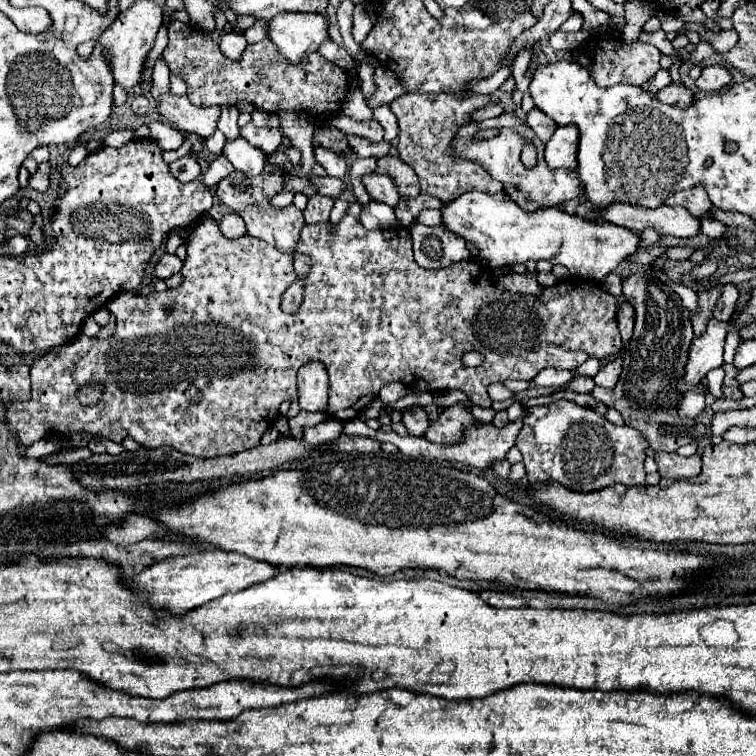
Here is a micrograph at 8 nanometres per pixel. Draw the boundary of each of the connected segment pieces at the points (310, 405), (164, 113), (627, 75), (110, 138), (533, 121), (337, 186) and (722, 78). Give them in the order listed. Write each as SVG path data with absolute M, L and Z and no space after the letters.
M307 362L299 374L299 408L307 412L325 412L327 410L327 390L329 378L321 362Z
M169 92L157 100L155 108L161 114L161 118L165 118L169 124L173 124L181 132L209 138L217 130L217 120L219 120L217 106L199 108L199 106L193 106L187 96L175 96Z
M595 38L587 44L585 50L593 58L593 66L589 68L589 72L599 86L613 86L613 84L645 86L659 70L661 52L651 44L643 44L643 42L625 44L621 38Z
M113 130L105 136L103 144L105 146L121 146L121 144L127 144L129 140L133 138L133 132L131 130Z
M533 108L533 110L527 114L527 124L535 130L535 134L537 134L543 142L547 142L547 140L553 136L555 128L557 128L557 124L555 124L545 112L541 112L541 110L537 110L537 108Z
M323 176L323 178L311 178L311 182L317 186L319 194L323 196L331 196L331 198L339 198L339 194L345 188L345 182L339 178L331 178L331 176Z
M713 64L713 66L703 68L703 74L695 80L695 84L703 92L721 92L729 86L731 80L733 80L733 76L725 66Z

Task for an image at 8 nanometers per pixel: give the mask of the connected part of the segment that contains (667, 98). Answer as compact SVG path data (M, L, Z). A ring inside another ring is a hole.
M669 84L667 88L663 88L657 94L659 102L671 104L671 106L679 106L679 108L687 108L693 102L693 90L689 90L683 84Z

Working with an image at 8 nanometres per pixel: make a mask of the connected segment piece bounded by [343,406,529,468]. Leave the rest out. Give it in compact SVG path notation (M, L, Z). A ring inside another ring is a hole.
M523 406L523 414L515 420L515 422L509 422L507 426L503 428L495 428L493 424L481 424L481 426L475 426L475 428L467 428L465 430L465 438L463 442L455 444L455 446L443 446L443 444L431 444L429 440L425 438L415 438L415 436L397 436L393 430L389 432L381 432L381 430L373 430L366 425L365 422L362 422L358 418L344 422L343 433L349 434L351 436L368 436L379 440L379 442L391 442L399 448L401 454L405 456L411 456L410 458L431 458L431 460L457 460L457 462L463 462L467 466L473 466L473 468L487 468L491 462L495 460L503 460L507 450L515 444L515 438L523 426L523 416L527 412L529 406Z

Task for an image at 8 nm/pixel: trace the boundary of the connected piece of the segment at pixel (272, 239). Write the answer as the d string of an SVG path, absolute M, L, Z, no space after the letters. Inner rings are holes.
M267 160L265 170L257 178L247 178L245 174L233 170L223 182L217 184L215 194L227 208L231 208L235 214L239 214L245 220L249 236L265 238L265 242L269 242L271 246L275 246L281 252L293 252L305 220L303 220L303 212L297 206L275 208L269 204L269 200L275 194L279 194L283 190L283 186L285 186L283 168L279 164L273 164Z

